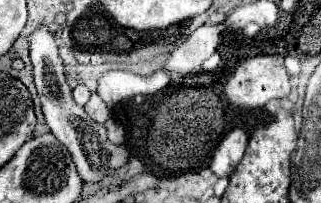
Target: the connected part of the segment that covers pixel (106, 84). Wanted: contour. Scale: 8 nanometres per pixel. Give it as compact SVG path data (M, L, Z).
M107 71L101 75L97 93L109 107L113 107L133 95L153 95L171 82L172 74L167 71L157 71L151 77L139 77L129 71Z

